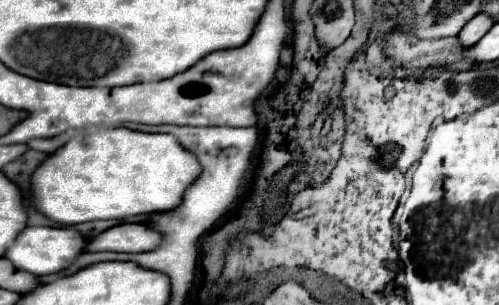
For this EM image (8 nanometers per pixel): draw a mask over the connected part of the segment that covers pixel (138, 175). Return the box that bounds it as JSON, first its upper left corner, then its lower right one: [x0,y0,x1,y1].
[31,127,201,225]

